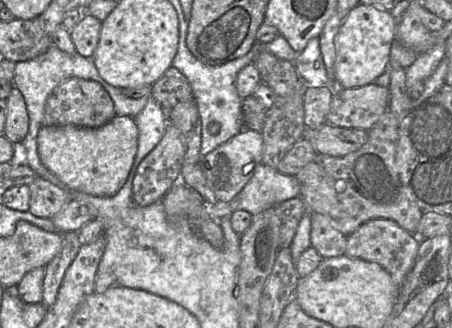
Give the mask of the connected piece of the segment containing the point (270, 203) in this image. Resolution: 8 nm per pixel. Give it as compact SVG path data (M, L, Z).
M260 164L242 191L229 202L229 208L231 213L245 210L256 215L299 195L300 185L295 176Z

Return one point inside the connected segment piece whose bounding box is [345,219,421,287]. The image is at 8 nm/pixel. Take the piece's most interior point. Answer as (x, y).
(382, 241)

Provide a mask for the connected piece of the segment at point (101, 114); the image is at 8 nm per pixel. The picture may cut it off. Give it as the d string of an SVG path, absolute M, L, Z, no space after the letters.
M72 77L61 82L48 97L45 104L43 126L61 125L98 128L115 116L113 101L99 83Z

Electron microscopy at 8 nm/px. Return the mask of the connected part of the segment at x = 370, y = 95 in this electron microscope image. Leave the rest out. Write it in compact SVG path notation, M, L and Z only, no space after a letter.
M374 83L356 88L336 87L327 123L342 128L369 130L389 110L390 92Z

